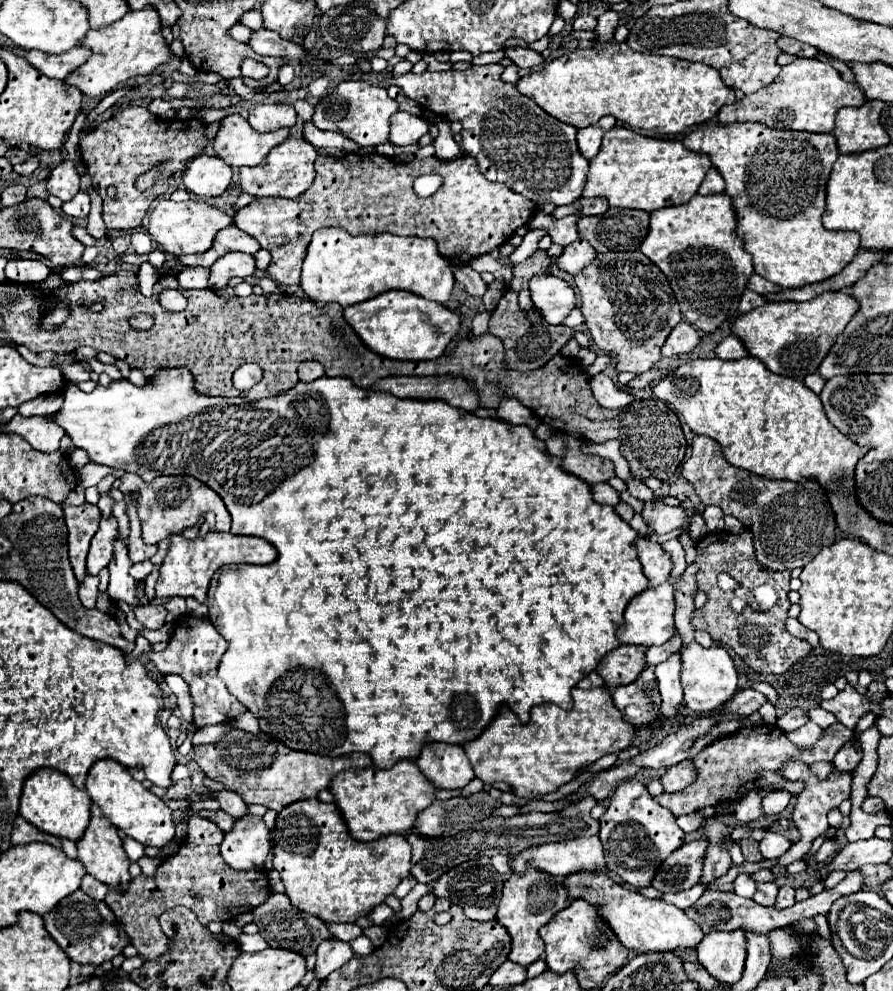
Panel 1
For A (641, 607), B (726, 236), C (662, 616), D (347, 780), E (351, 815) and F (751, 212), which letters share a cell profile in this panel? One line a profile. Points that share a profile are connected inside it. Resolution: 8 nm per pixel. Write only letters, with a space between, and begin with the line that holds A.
A C
B
D E
F

